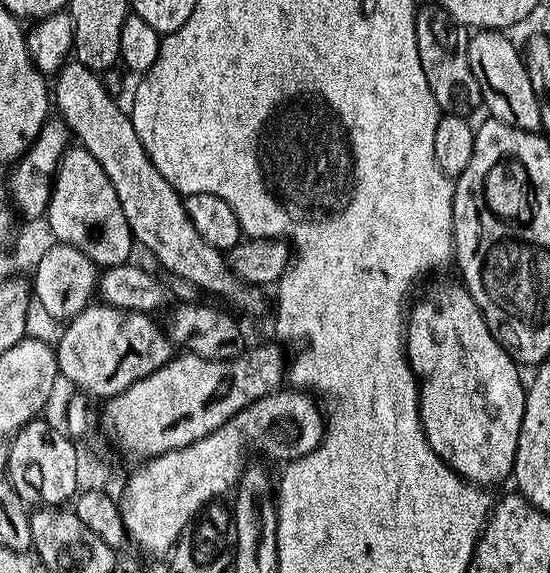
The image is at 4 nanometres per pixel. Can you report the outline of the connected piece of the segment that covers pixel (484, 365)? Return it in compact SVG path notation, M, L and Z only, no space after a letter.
M455 281L455 283L438 283L423 299L418 299L415 303L413 300L412 306L408 311L408 318L404 323L404 342L406 344L406 358L410 360L410 367L414 371L418 381L418 415L422 418L422 428L424 429L426 440L431 449L434 450L461 479L466 479L469 483L475 485L490 485L486 483L498 483L501 479L509 480L514 469L516 445L520 437L520 425L522 424L524 409L526 408L527 388L524 386L524 379L522 383L521 377L518 376L518 370L520 370L519 364L510 356L510 352L505 351L504 348L495 341L494 335L488 329L488 325L476 305L476 301L468 294L465 286L458 281Z

